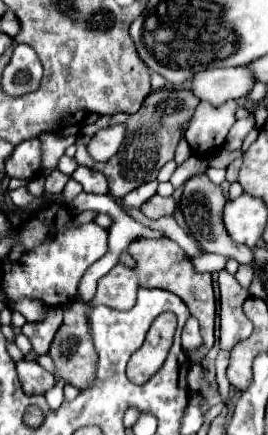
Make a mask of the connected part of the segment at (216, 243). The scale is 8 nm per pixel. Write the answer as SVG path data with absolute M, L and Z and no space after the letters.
M198 174L198 176L190 178L184 184L184 194L182 194L180 208L182 208L182 214L186 218L186 224L192 232L192 236L198 240L198 244L204 252L214 252L214 254L220 254L220 256L232 256L240 264L250 264L252 248L248 248L244 244L234 244L230 240L230 236L226 234L224 220L222 220L222 210L224 210L226 202L228 202L226 192L218 184L210 182L210 178L206 174Z

